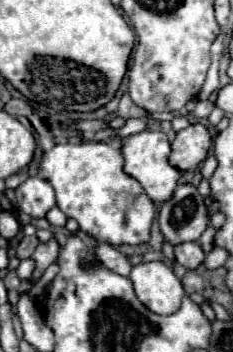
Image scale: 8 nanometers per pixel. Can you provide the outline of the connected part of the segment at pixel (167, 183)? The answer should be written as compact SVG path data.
M143 130L139 134L131 134L131 136L123 138L121 140L121 154L125 158L125 174L135 178L143 186L143 190L147 192L147 196L151 200L165 202L165 200L171 198L173 190L177 188L177 180L179 180L181 172L167 162L169 140L167 140L167 136L163 132L159 132L159 130Z

